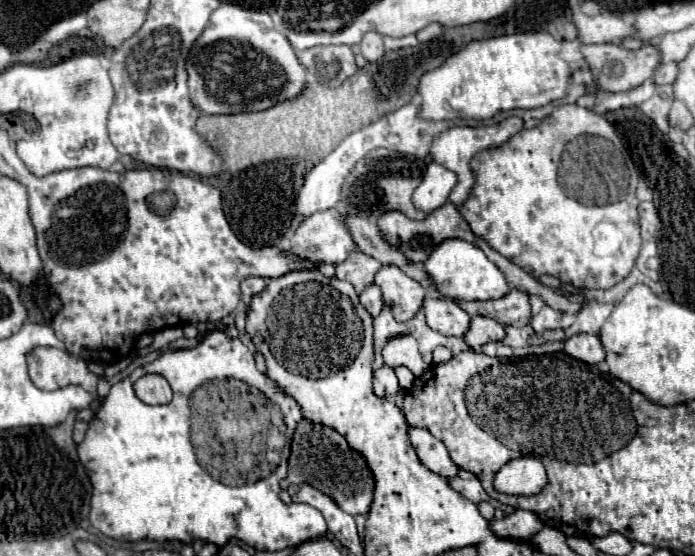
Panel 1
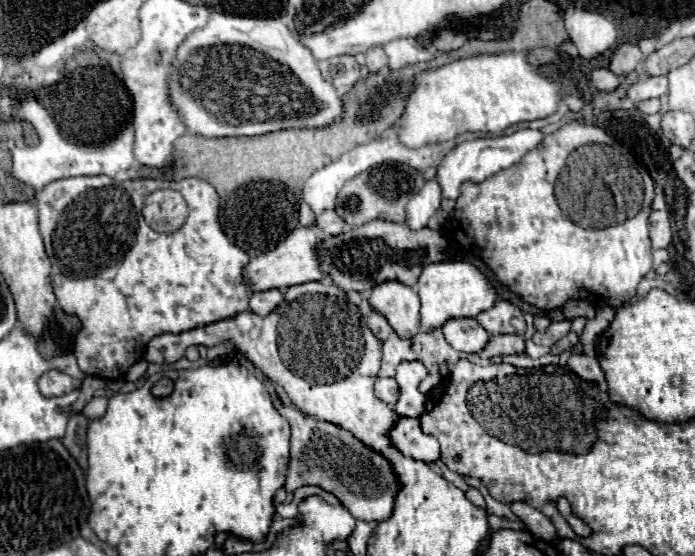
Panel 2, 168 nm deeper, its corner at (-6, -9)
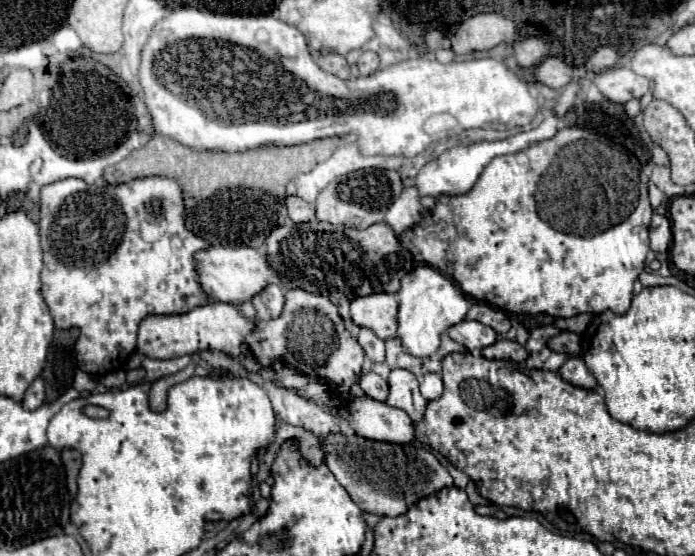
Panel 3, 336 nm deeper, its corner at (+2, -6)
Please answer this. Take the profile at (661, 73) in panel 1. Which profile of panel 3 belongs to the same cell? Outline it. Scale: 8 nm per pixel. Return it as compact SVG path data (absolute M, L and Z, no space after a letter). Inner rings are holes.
M612 67L598 73L594 85L606 99L620 105L630 99L640 99L650 89L650 81L628 67Z

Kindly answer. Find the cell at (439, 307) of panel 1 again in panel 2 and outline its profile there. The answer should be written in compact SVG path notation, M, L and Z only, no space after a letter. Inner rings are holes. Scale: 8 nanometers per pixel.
M452 318L442 326L442 334L458 352L480 352L490 338L474 318Z

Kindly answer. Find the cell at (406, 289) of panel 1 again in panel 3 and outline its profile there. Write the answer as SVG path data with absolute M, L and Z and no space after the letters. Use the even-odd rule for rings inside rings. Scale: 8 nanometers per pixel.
M374 293L350 303L350 321L358 327L372 329L380 339L398 335L398 299L392 293Z

